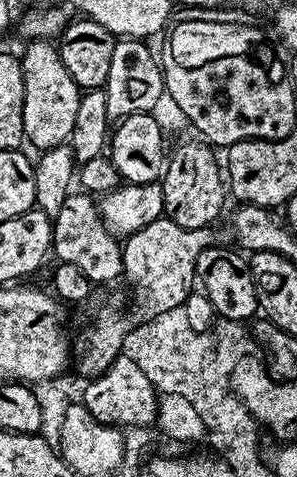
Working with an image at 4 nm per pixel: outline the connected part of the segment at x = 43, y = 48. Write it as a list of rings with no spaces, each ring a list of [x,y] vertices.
[[[31,40],[26,45],[21,53],[25,84],[23,136],[28,143],[32,142],[36,146],[36,151],[42,152],[68,141],[73,132],[81,88],[73,76],[69,76],[65,64],[61,64],[61,56],[54,41]]]

